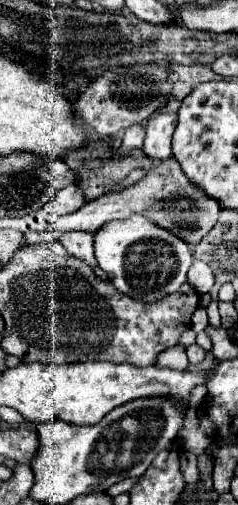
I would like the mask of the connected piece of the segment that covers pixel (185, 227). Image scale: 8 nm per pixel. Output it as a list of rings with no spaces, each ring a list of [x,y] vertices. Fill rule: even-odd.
[[[168,158],[168,160],[160,162],[156,168],[152,168],[134,186],[102,194],[96,200],[86,202],[80,210],[58,218],[46,232],[42,232],[42,234],[30,232],[24,238],[28,244],[38,244],[38,242],[58,240],[60,234],[66,230],[84,230],[84,232],[94,234],[98,228],[102,228],[104,224],[108,224],[112,220],[124,220],[132,214],[142,214],[142,216],[148,216],[148,220],[152,220],[154,224],[160,224],[164,230],[172,232],[174,236],[180,236],[184,242],[198,244],[218,222],[220,210],[222,210],[220,204],[216,204],[216,200],[212,200],[212,196],[208,196],[202,188],[196,188],[196,184],[190,184],[190,180],[188,180],[188,176],[184,176],[180,164],[176,164],[176,158]]]

